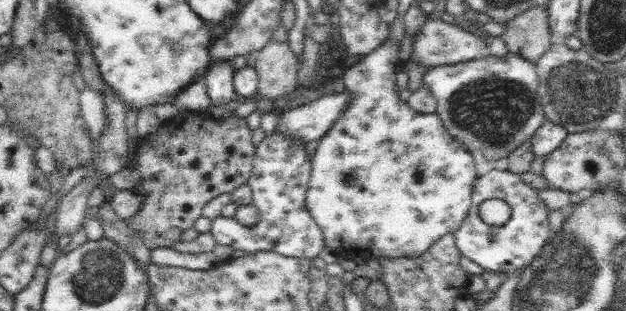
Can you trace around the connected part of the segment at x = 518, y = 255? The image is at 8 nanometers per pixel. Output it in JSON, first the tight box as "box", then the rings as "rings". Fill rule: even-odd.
{"box":[455,169,551,277],"rings":[[[494,169],[486,173],[483,177],[477,177],[472,188],[471,206],[467,216],[464,218],[462,225],[455,231],[455,242],[460,250],[461,255],[478,263],[485,270],[494,271],[494,273],[505,273],[510,277],[513,273],[530,265],[534,258],[541,252],[543,245],[550,239],[551,229],[549,227],[549,209],[540,198],[540,190],[528,186],[522,181],[518,174],[507,171],[497,171]],[[487,199],[503,199],[511,209],[511,218],[500,227],[488,225],[480,219],[479,205]]]}

